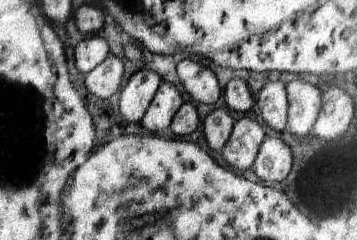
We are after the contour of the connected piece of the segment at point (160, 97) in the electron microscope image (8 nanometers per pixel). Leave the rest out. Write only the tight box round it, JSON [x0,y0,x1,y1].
[140,82,182,134]

